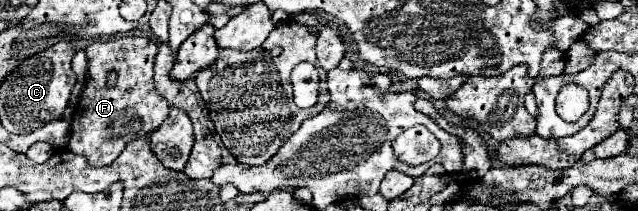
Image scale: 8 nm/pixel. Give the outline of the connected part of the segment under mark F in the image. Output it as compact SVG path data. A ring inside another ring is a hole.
M113 36L109 40L95 40L85 48L89 58L89 76L71 120L71 140L67 148L83 154L93 168L111 164L127 142L145 136L159 128L169 114L169 104L157 94L153 82L153 62L159 46L143 36ZM117 70L119 78L113 88L105 86L107 72Z

